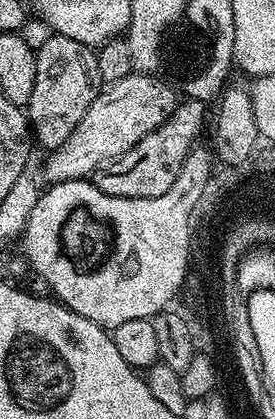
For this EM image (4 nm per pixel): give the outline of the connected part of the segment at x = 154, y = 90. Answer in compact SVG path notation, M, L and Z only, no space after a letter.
M137 71L124 79L111 81L92 99L92 107L84 111L84 119L76 123L76 131L64 139L58 149L45 158L44 177L47 182L80 181L89 178L101 165L107 165L120 155L132 151L144 135L156 131L174 113L180 97L170 85L161 81L161 76Z

